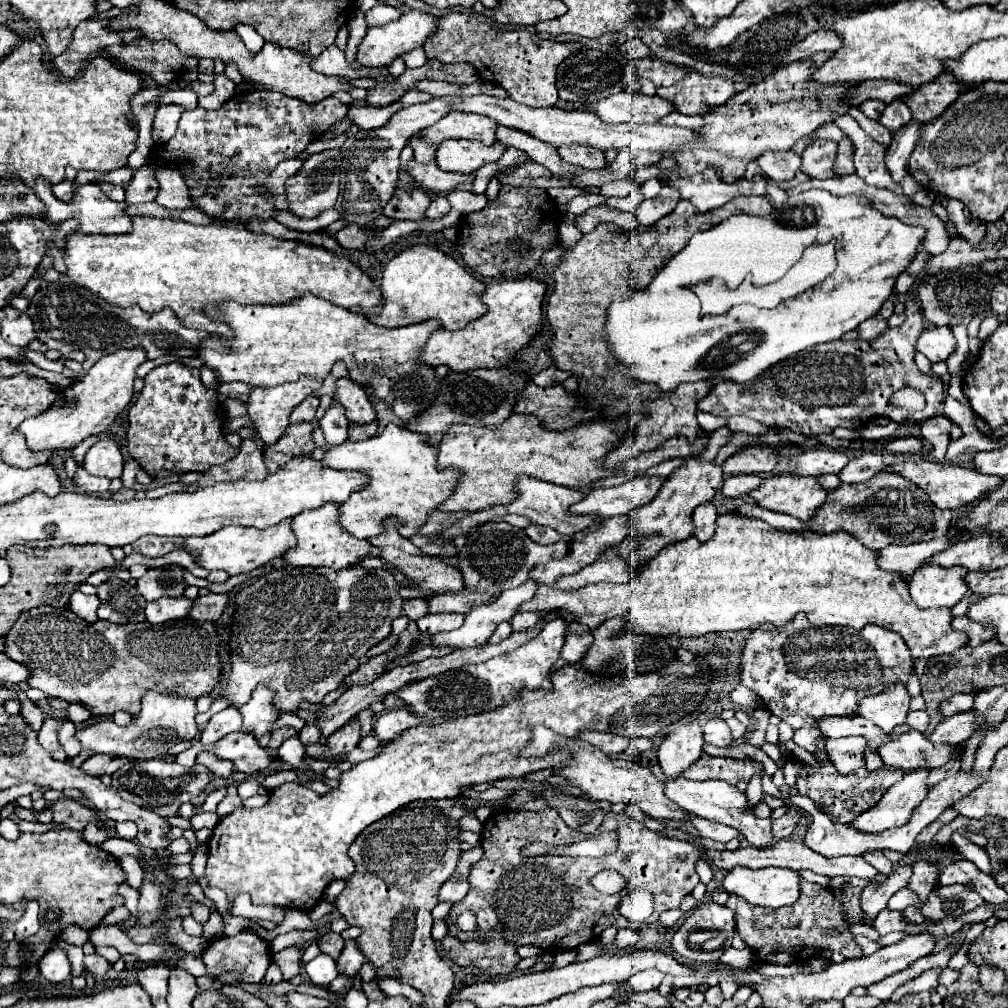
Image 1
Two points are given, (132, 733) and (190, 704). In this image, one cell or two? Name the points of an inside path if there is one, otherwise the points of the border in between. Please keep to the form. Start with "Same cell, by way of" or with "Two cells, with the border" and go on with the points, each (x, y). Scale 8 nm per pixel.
Same cell, by way of (167, 708)

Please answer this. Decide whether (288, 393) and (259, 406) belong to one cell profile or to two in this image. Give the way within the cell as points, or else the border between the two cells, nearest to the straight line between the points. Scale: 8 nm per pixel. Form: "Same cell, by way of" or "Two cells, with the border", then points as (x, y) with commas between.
Same cell, by way of (275, 405)

